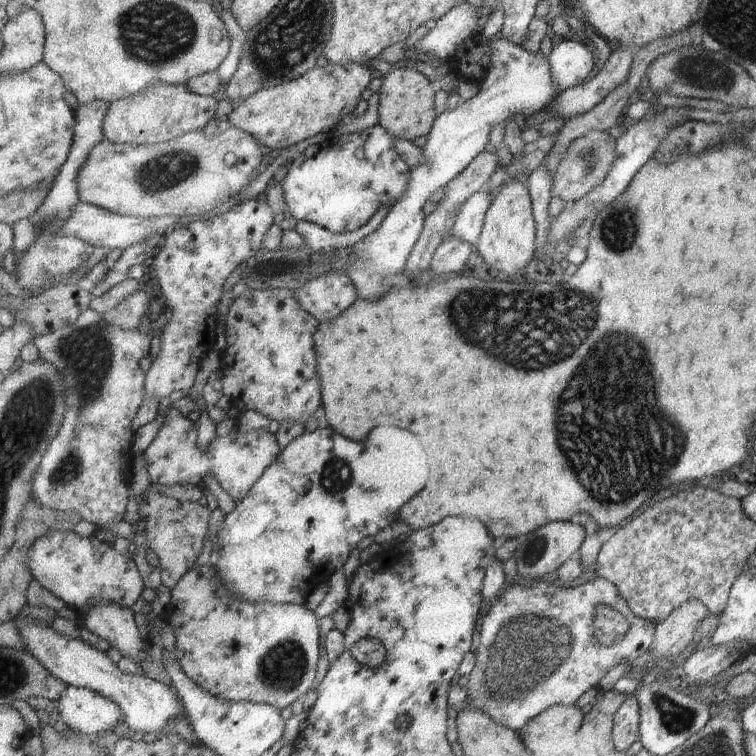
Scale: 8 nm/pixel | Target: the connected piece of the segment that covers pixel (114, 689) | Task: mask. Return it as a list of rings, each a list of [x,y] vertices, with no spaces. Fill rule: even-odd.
[[[21,617],[16,622],[23,642],[27,644],[29,652],[41,665],[68,685],[93,689],[114,700],[121,708],[123,719],[131,731],[156,732],[158,736],[161,736],[161,730],[167,726],[169,718],[181,712],[183,702],[175,689],[165,683],[153,680],[145,674],[124,673],[118,667],[118,663],[113,662],[105,652],[101,652],[84,640],[61,634],[43,622],[37,622],[37,620],[27,622]]]

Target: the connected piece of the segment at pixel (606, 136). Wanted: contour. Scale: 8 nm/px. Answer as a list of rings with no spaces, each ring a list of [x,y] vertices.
[[[591,131],[574,140],[571,146],[568,146],[567,155],[558,168],[552,190],[553,196],[559,196],[566,204],[582,199],[607,178],[616,159],[616,150],[617,139],[613,138],[608,131]]]

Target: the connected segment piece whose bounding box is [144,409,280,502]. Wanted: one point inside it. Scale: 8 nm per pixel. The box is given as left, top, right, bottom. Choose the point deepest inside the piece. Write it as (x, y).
(237, 461)

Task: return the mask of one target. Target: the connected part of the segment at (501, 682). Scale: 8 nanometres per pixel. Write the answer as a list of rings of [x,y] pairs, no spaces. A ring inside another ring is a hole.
[[[599,576],[567,588],[552,583],[552,577],[533,582],[516,579],[497,597],[481,622],[476,665],[464,687],[467,692],[465,705],[486,712],[494,721],[516,731],[525,728],[529,720],[536,719],[552,706],[577,704],[589,688],[597,688],[597,684],[617,666],[619,660],[632,661],[635,654],[645,652],[654,639],[652,621],[633,614],[618,592],[617,585]],[[600,605],[614,608],[628,624],[624,637],[610,647],[605,646],[595,634],[594,624]]]

